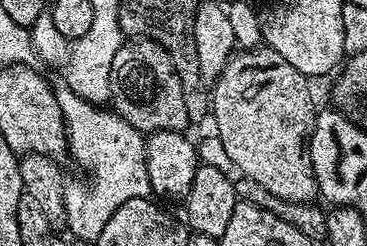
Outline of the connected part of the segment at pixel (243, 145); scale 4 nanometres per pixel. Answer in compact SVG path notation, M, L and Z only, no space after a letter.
M259 46L235 51L210 92L216 134L239 173L260 182L276 198L297 204L311 203L319 195L310 161L310 135L316 115L310 84L307 76L296 66L288 66L276 50Z

